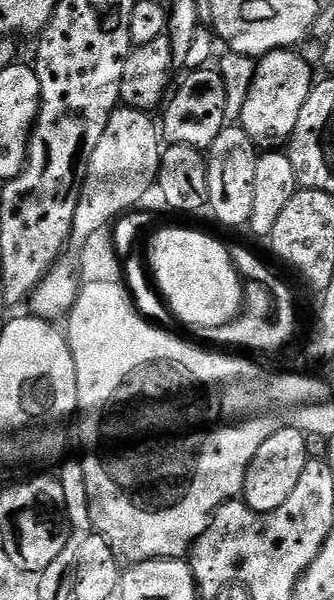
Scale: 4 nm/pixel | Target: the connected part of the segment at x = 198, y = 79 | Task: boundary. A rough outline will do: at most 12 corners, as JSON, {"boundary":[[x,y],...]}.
{"boundary":[[185,73],[163,107],[169,143],[207,148],[226,125],[223,76]]}

